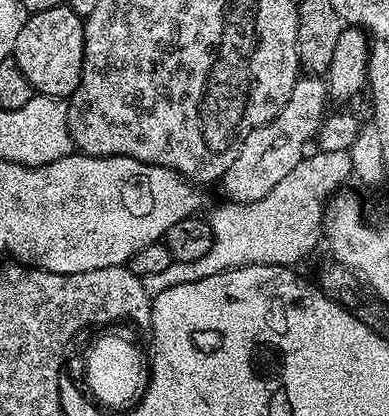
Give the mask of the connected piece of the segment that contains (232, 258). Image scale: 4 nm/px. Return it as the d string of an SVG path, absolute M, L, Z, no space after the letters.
M347 150L311 151L281 180L251 204L222 202L208 213L212 226L212 250L200 261L201 275L220 274L240 266L298 266L324 236L324 201L352 176Z

